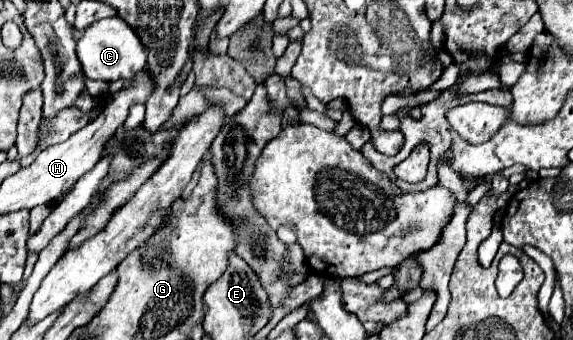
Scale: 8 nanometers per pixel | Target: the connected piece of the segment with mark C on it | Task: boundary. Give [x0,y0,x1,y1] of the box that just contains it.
[77,16,147,82]

